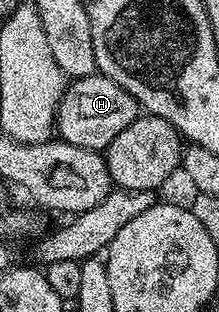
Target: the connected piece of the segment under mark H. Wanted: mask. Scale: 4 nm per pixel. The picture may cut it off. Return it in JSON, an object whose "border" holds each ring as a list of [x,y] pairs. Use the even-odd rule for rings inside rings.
{"border":[[[100,72],[91,76],[72,79],[65,87],[65,94],[57,106],[56,133],[60,141],[75,144],[75,148],[87,148],[103,152],[139,116],[136,100],[115,80]]]}

